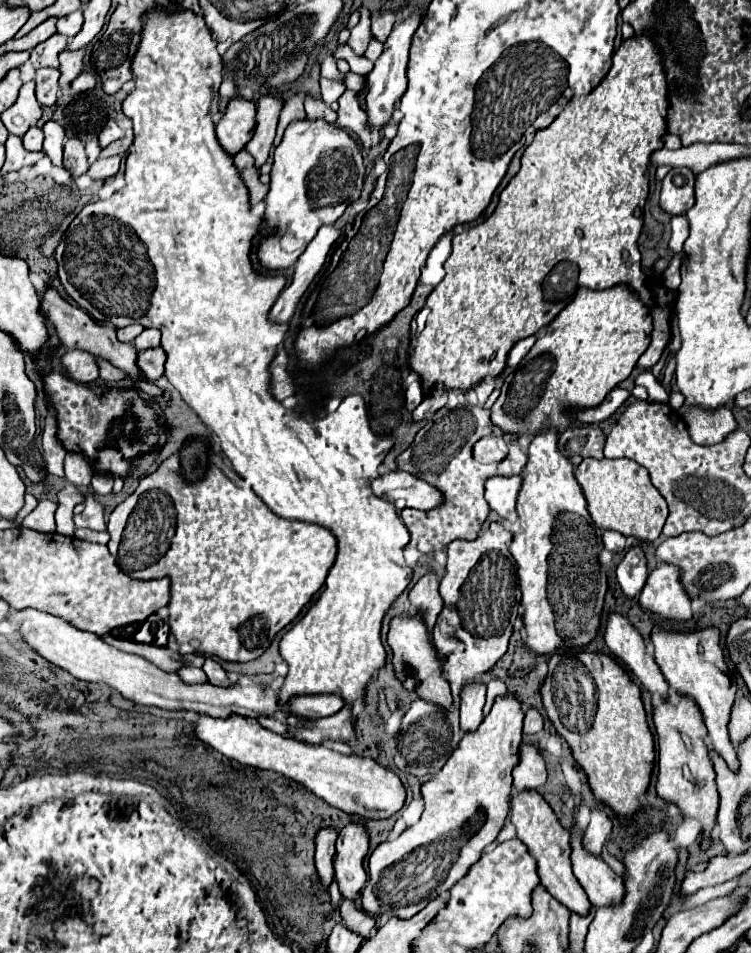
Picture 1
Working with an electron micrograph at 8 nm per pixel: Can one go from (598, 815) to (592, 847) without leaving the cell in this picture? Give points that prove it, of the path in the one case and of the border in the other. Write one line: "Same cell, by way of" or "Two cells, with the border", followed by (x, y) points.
Same cell, by way of (597, 831)

